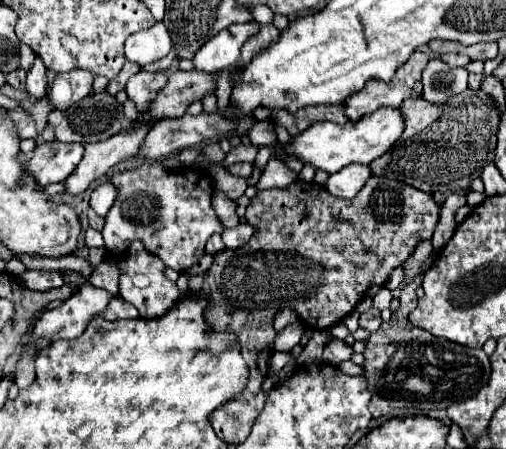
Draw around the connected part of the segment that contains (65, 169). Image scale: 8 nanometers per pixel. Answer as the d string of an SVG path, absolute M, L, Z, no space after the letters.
M61 141L41 143L35 149L33 157L27 161L25 171L29 171L29 175L35 177L37 185L45 187L49 183L65 181L75 171L81 157L83 157L81 143L61 143Z

